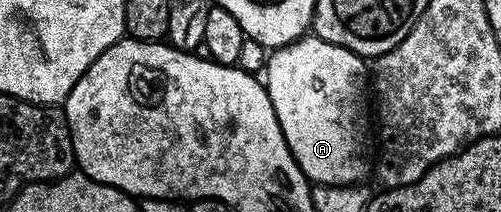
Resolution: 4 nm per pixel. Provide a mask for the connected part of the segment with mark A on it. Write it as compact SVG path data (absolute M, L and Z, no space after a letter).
M306 36L298 38L290 46L276 47L268 55L263 81L289 150L310 183L352 186L365 180L361 178L368 174L370 177L371 154L365 151L365 134L361 131L361 125L365 122L365 94L367 98L371 86L366 59L339 44L325 42L316 36Z

